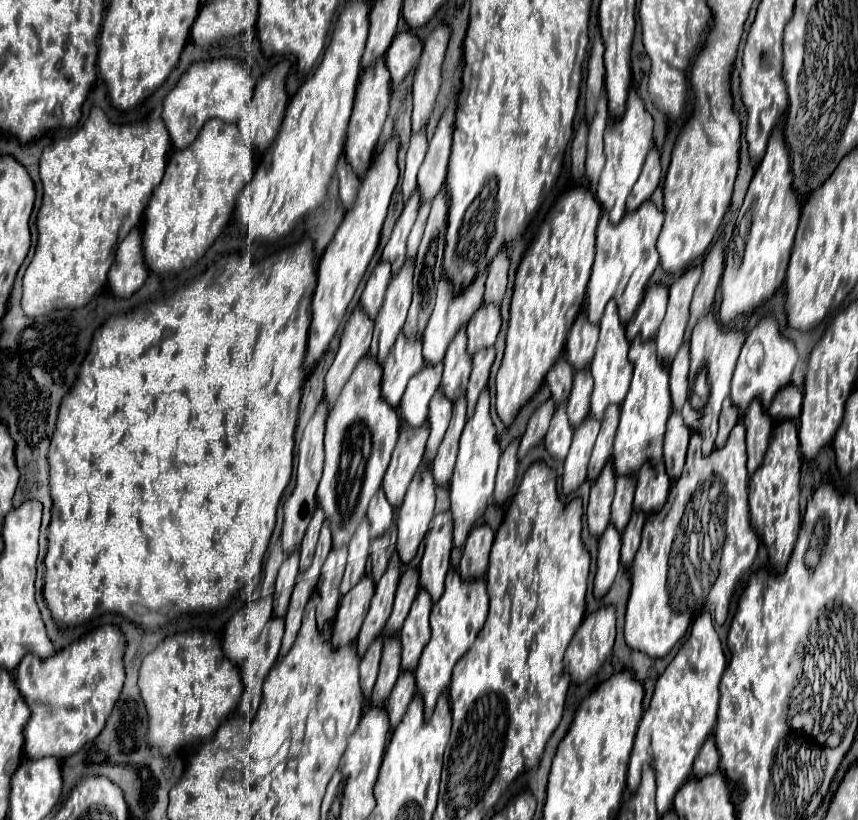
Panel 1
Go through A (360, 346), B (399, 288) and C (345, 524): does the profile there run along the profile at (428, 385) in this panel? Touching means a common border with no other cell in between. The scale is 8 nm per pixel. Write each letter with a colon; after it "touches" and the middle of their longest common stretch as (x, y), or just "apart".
A: apart
B: apart
C: touches (399, 415)

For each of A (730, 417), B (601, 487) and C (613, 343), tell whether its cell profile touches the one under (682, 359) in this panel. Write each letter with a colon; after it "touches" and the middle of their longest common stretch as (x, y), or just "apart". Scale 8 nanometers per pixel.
A: apart
B: apart
C: apart

